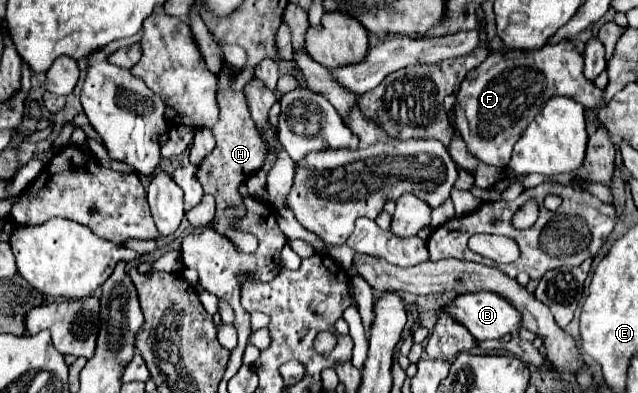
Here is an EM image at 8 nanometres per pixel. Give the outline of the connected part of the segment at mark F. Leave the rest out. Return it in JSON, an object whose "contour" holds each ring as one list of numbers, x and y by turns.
{"contour":[[563,40,555,46,545,46,541,50,513,50,511,54,489,54,487,60,471,70,461,82,457,94,457,128,467,144,467,148,485,164,505,168,511,160,515,142,523,136,523,130,535,120,539,110,555,96,567,96,581,102,587,110,593,110,603,100,603,90,595,86,593,80,583,76,583,58,569,40]]}

